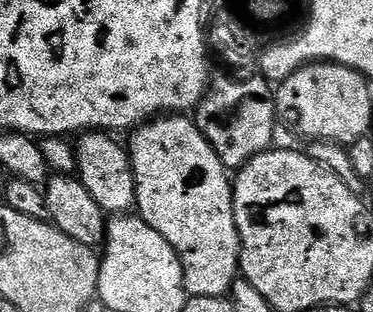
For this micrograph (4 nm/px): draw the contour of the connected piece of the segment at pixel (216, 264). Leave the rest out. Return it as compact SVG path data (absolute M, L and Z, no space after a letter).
M158 116L137 127L133 134L128 151L137 186L137 209L153 219L154 229L159 230L178 253L187 291L194 296L214 296L219 293L217 290L228 289L234 277L237 279L240 274L242 241L234 215L232 174L221 162L217 145L206 139L205 132L190 116Z

